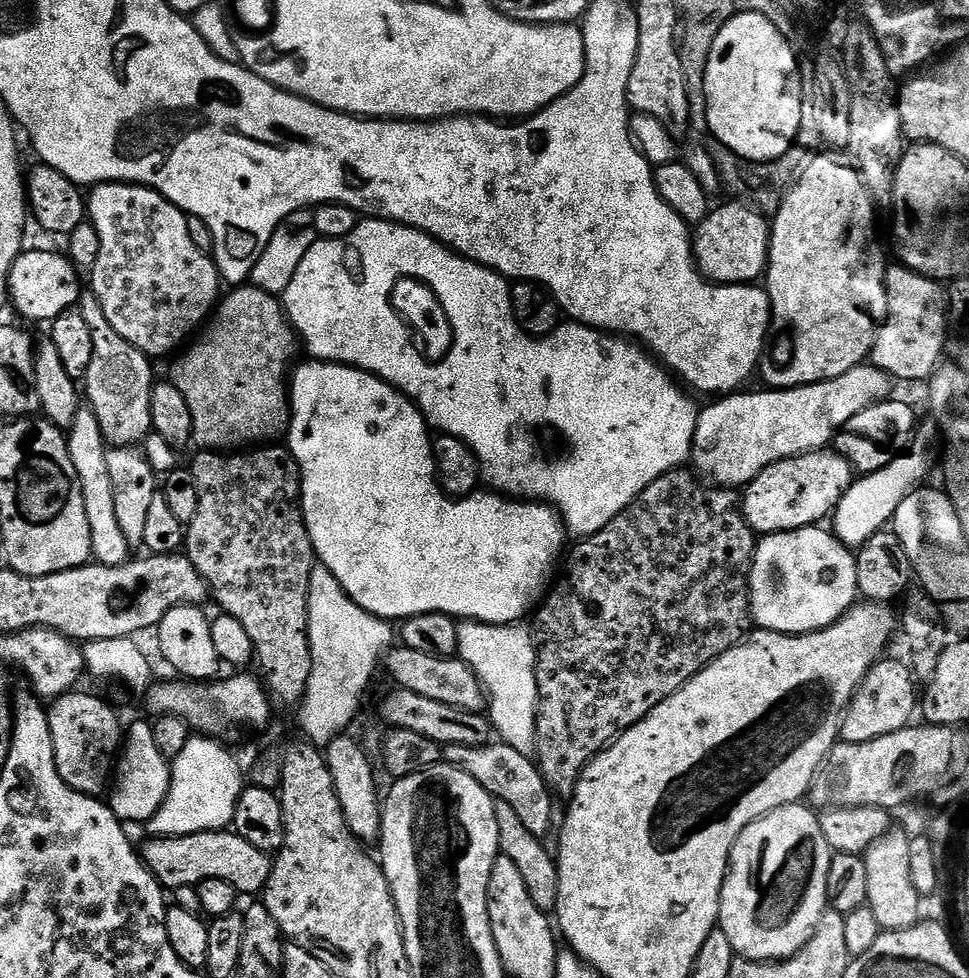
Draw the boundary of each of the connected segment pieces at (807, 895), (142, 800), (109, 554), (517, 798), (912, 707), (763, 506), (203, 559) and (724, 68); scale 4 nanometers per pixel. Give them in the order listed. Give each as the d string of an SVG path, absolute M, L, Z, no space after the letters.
M804 802L782 806L762 818L758 818L753 824L742 830L742 834L736 839L736 844L732 847L732 852L728 855L728 872L724 875L724 885L720 891L720 919L718 921L718 926L726 934L726 938L730 938L730 946L734 946L737 957L765 962L788 960L794 954L798 954L798 950L802 950L802 946L806 946L806 942L810 942L822 914L829 911L826 878L830 874L830 862L833 855L832 847L826 842L826 838L822 838L817 813Z
M146 719L145 721L136 720L130 726L128 724L118 759L114 764L110 791L106 796L106 803L112 813L121 822L127 822L129 825L130 823L143 825L152 820L154 814L158 814L162 802L166 802L166 794L170 790L171 781L170 762L160 753L158 745L154 743L154 730L151 723Z
M82 406L78 410L72 427L67 429L66 439L70 450L70 462L74 462L74 470L82 486L82 498L86 502L86 518L90 522L90 542L95 563L106 566L126 564L130 559L130 549L126 536L118 527L118 518L115 517L113 487L106 467L108 448L98 426L98 418L94 418L91 408Z
M489 742L482 746L447 746L443 749L442 760L443 763L470 774L470 778L481 784L493 800L501 800L506 802L506 806L512 807L530 835L547 837L547 832L552 828L554 798L532 756L518 754L514 746L503 742Z
M889 658L881 659L868 671L859 690L852 695L848 711L844 713L844 723L840 725L840 740L845 744L853 744L854 742L870 742L874 738L882 738L882 734L894 734L898 730L909 727L913 723L912 715L915 717L917 712L918 684L909 667Z
M835 450L807 452L774 462L774 466L766 466L766 470L762 470L762 474L758 474L758 478L751 480L743 489L744 521L757 534L789 532L819 525L836 511L837 502L853 479L852 465Z
M252 446L247 450L200 450L195 454L197 456L193 458L192 464L190 463L190 470L194 474L194 486L198 490L198 510L194 510L194 518L186 525L183 551L186 553L188 561L194 566L194 570L196 570L208 584L211 599L213 601L216 599L216 604L220 607L219 611L223 613L223 615L234 617L234 619L242 626L242 630L246 630L246 634L250 634L250 642L252 643L252 650L254 653L254 664L255 667L260 667L258 676L268 693L268 699L273 709L280 710L280 708L288 708L291 704L293 704L293 706L299 705L301 701L303 701L304 691L308 689L308 680L312 677L312 655L308 649L308 587L310 586L310 574L312 573L314 565L317 563L316 551L312 548L312 539L308 533L307 526L304 524L304 513L302 511L302 501L300 499L300 468L296 465L296 459L294 459L292 453L284 446Z
M741 10L735 16L731 16L722 28L718 30L718 34L714 38L714 42L710 46L708 60L702 65L704 72L704 100L708 103L708 128L711 139L722 142L722 146L726 146L730 150L734 150L734 154L738 154L742 158L752 160L755 164L766 164L769 160L776 160L780 156L785 156L796 143L796 135L802 126L802 84L800 83L800 61L798 52L791 48L791 43L779 33L778 27L773 22L757 10Z

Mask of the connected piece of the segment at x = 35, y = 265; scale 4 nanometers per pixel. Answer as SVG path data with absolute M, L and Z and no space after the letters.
M25 250L21 252L20 257L14 262L14 266L10 270L10 278L8 279L8 299L11 307L16 307L16 312L24 320L44 320L50 322L54 318L58 318L58 314L62 314L66 310L77 307L82 295L82 287L80 288L80 276L75 264L68 259L67 255L56 252L31 252Z

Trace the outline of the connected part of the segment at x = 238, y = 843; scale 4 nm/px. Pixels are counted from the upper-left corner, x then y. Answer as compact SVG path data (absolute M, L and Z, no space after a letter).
M235 830L199 832L185 836L154 836L145 841L144 848L142 844L139 849L140 858L165 890L175 890L182 886L195 888L210 878L218 878L222 882L230 882L237 893L260 894L272 873L273 857L258 850L258 846L250 846L250 842L246 842L246 838L239 836Z

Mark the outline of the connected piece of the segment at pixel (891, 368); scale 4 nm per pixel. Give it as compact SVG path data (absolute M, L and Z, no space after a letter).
M899 262L893 264L893 268L891 265L884 273L884 284L888 287L888 315L876 332L870 360L897 381L924 382L940 367L946 352L948 297L937 281L919 276Z

